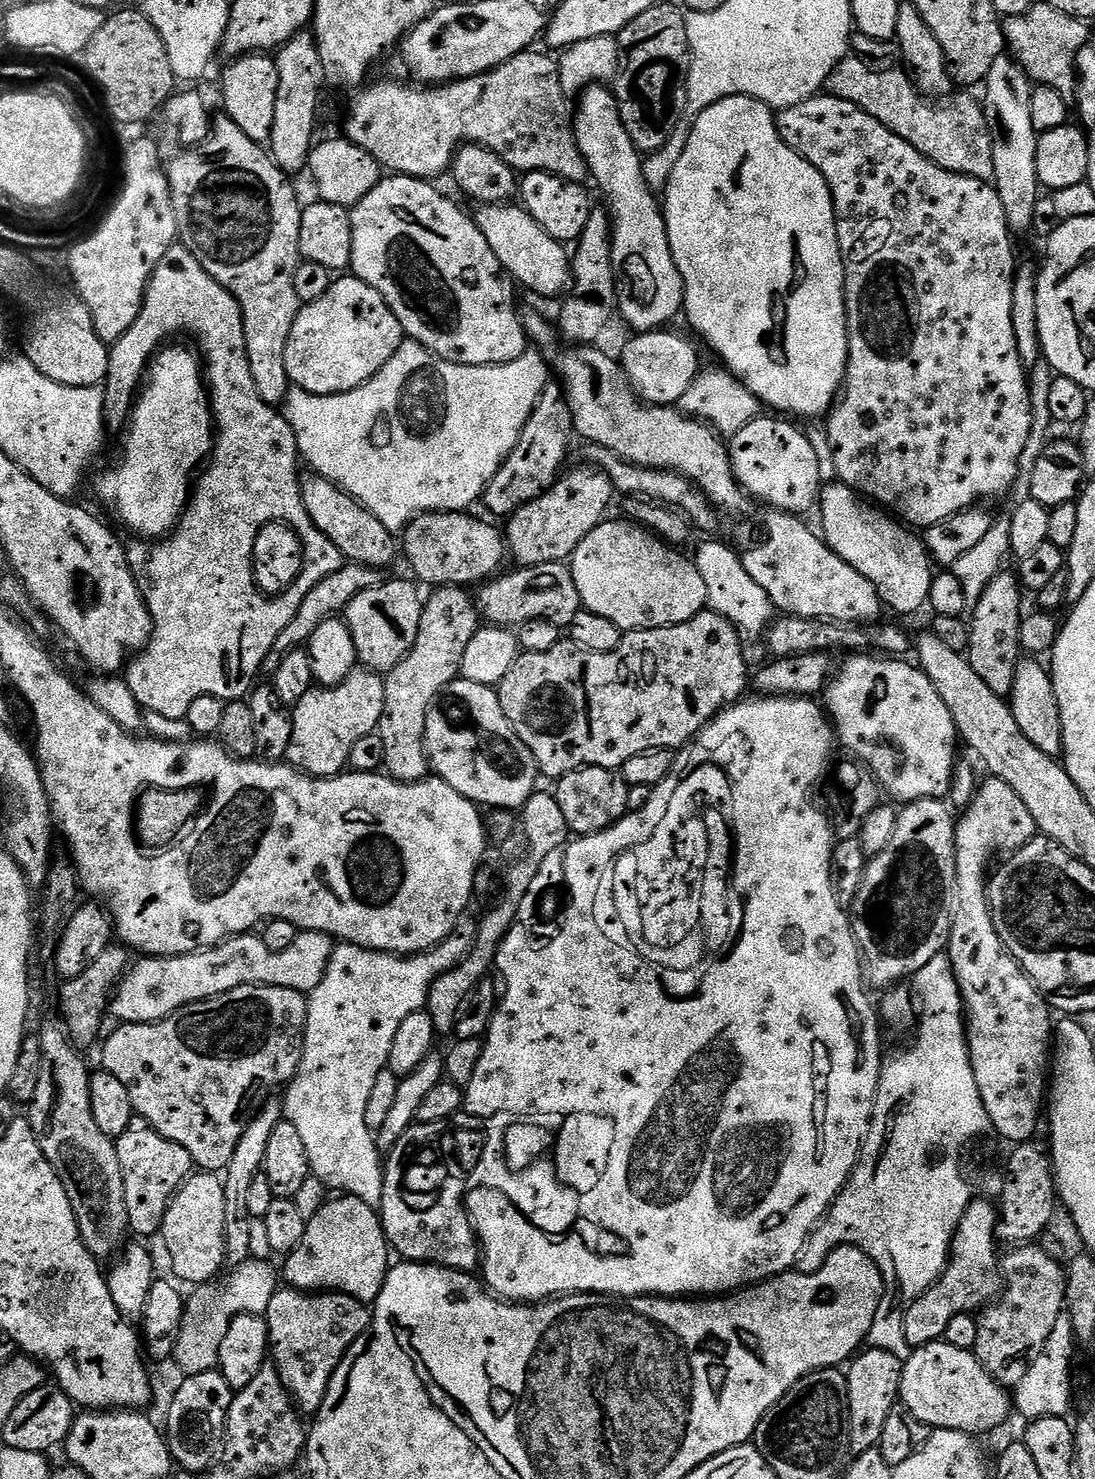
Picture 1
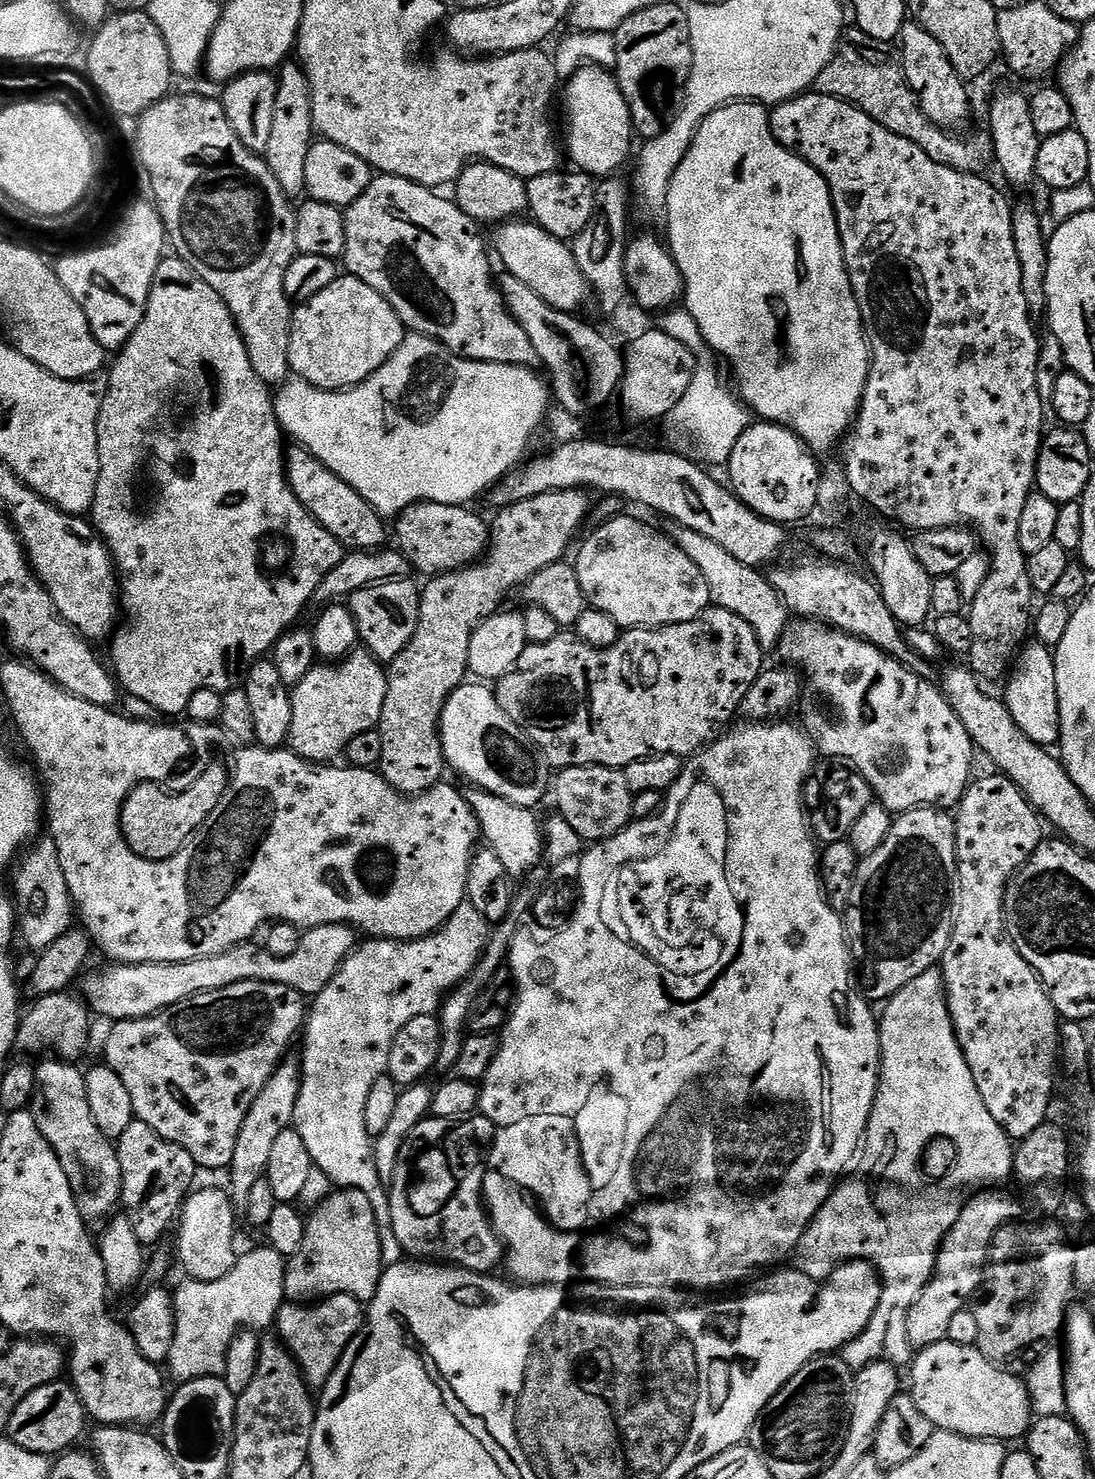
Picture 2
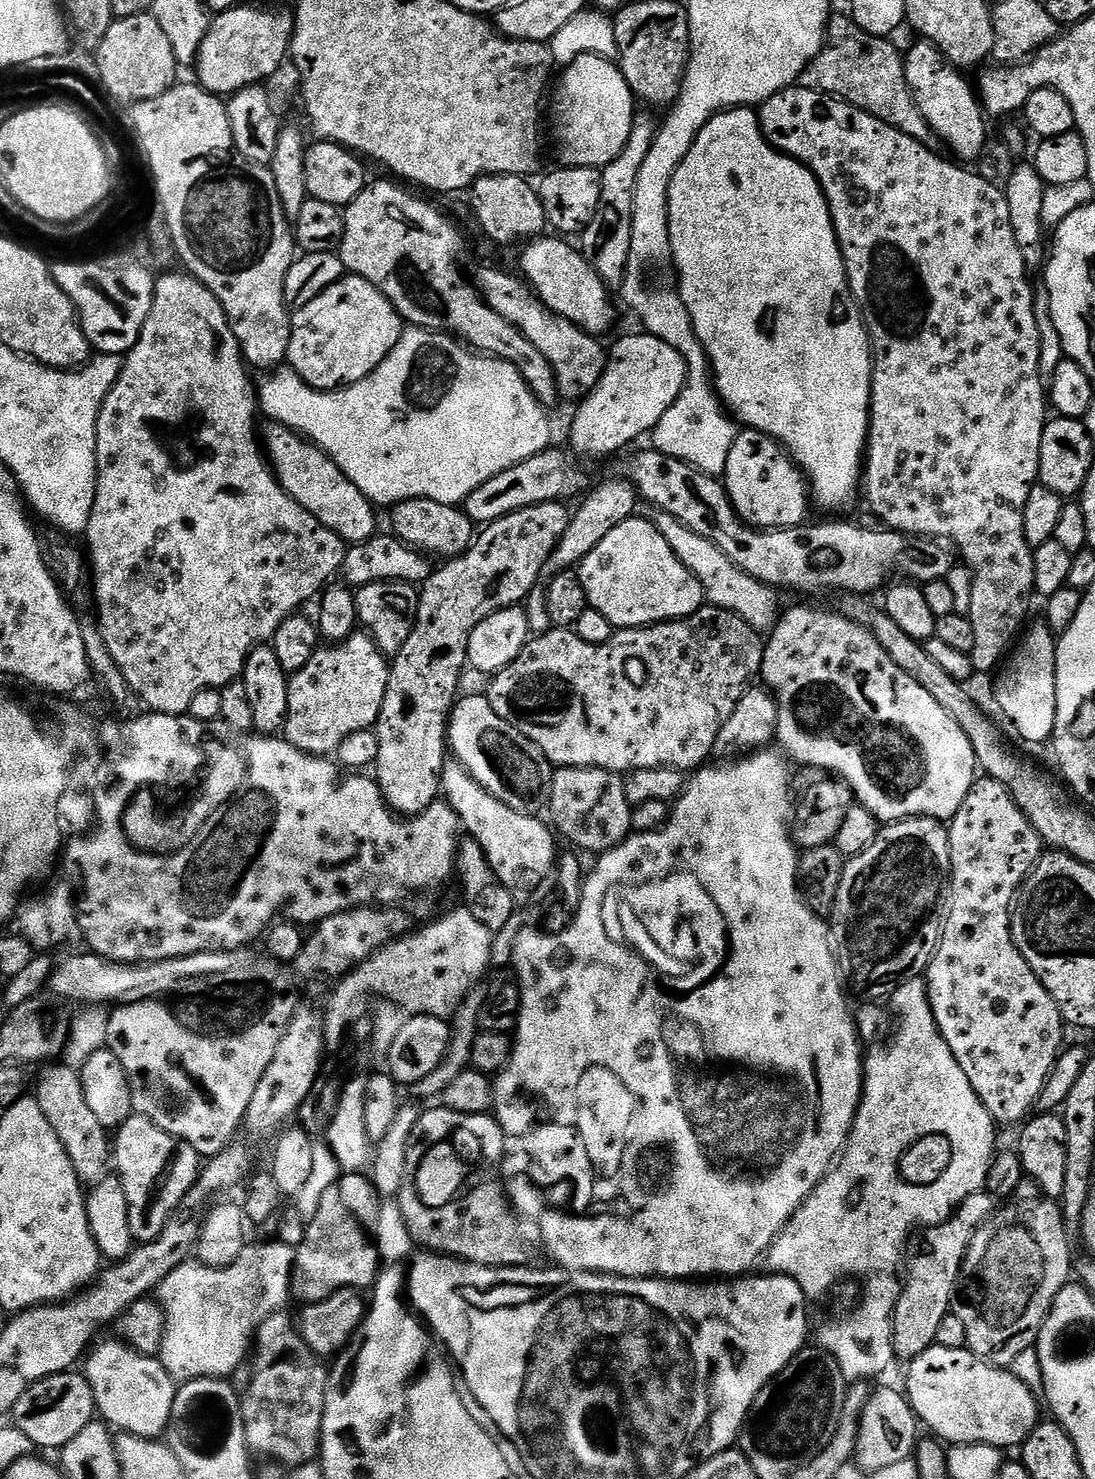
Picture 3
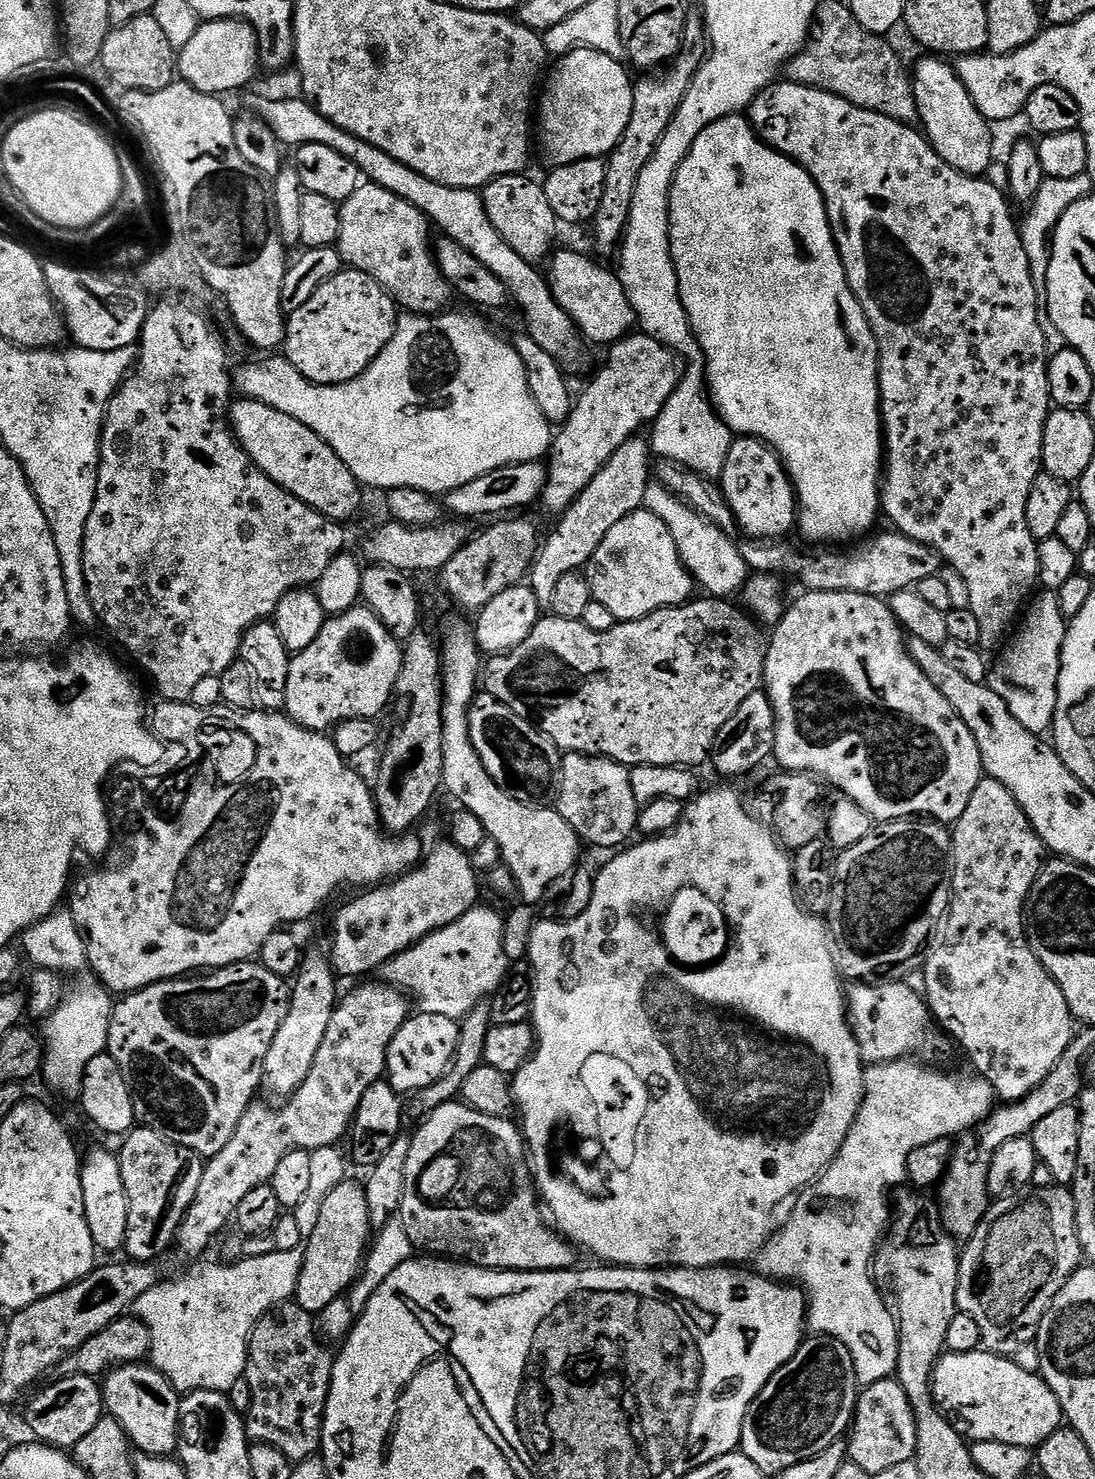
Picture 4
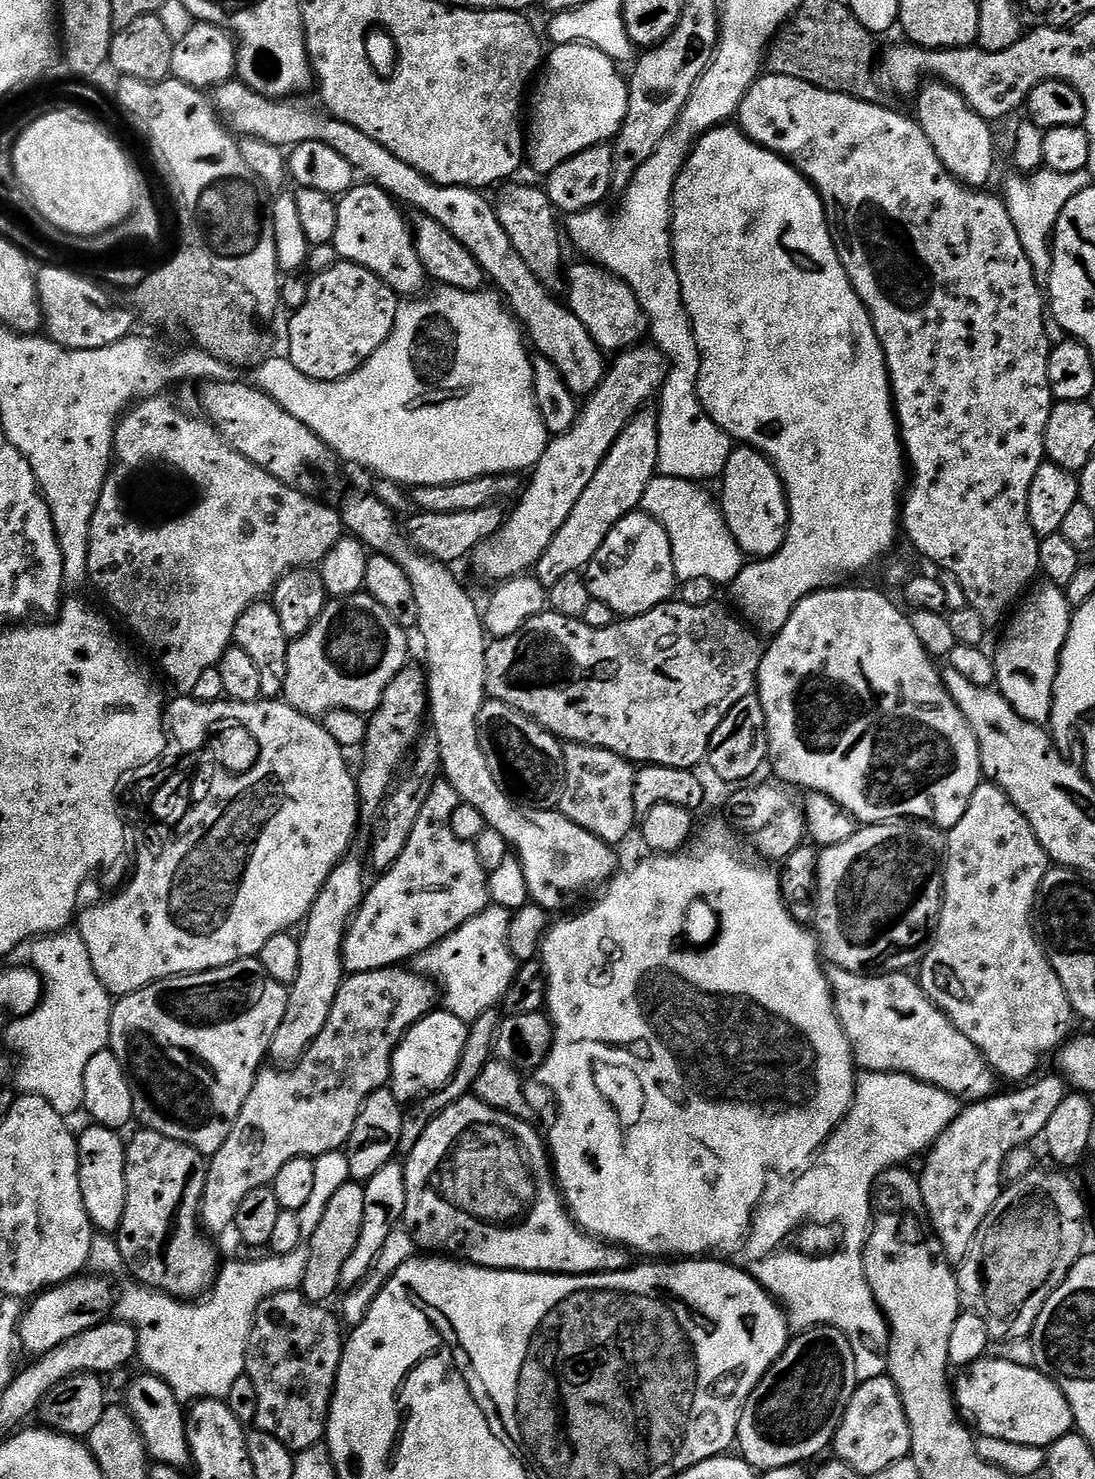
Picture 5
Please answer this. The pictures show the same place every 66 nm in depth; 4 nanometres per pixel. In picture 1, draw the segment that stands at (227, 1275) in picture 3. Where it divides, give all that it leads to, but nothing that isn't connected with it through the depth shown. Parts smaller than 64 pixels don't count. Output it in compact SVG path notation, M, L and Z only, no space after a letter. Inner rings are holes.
M253 1258L239 1265L225 1288L200 1286L191 1297L187 1297L184 1305L184 1322L180 1327L180 1338L176 1343L175 1363L180 1363L184 1374L193 1376L199 1372L213 1371L220 1363L222 1338L226 1338L230 1322L235 1316L265 1315L270 1299L278 1291L280 1278L275 1270L266 1262Z

